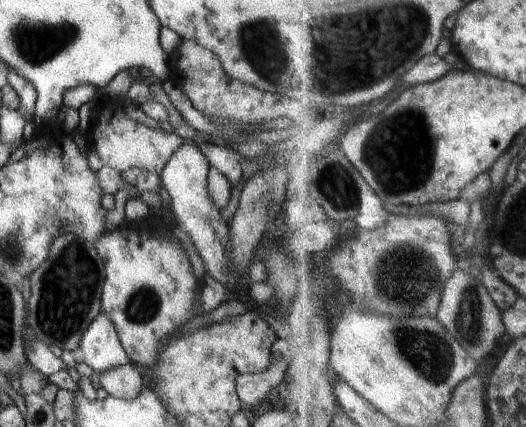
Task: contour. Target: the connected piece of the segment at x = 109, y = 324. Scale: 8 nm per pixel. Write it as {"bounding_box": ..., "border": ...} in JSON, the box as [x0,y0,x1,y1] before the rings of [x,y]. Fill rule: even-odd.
{"bounding_box":[77,311,130,374],"border":[[[102,311],[86,329],[79,348],[77,359],[96,374],[130,362],[114,323]]]}

